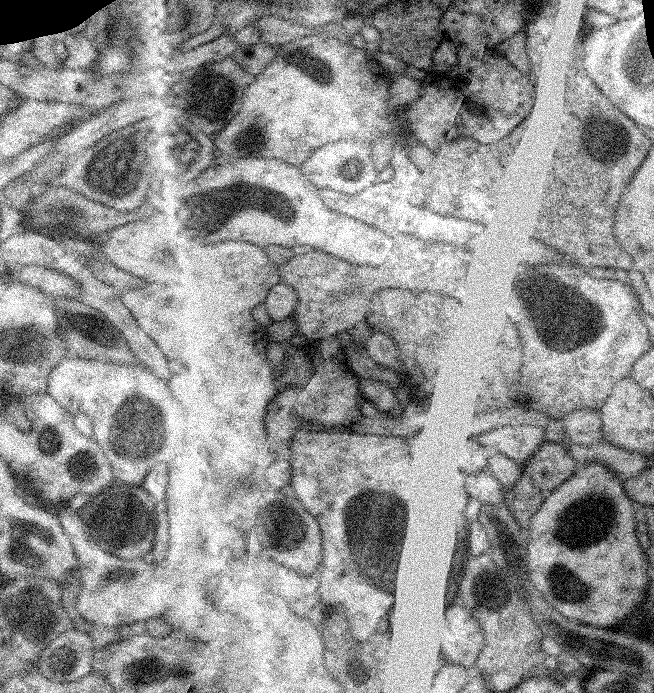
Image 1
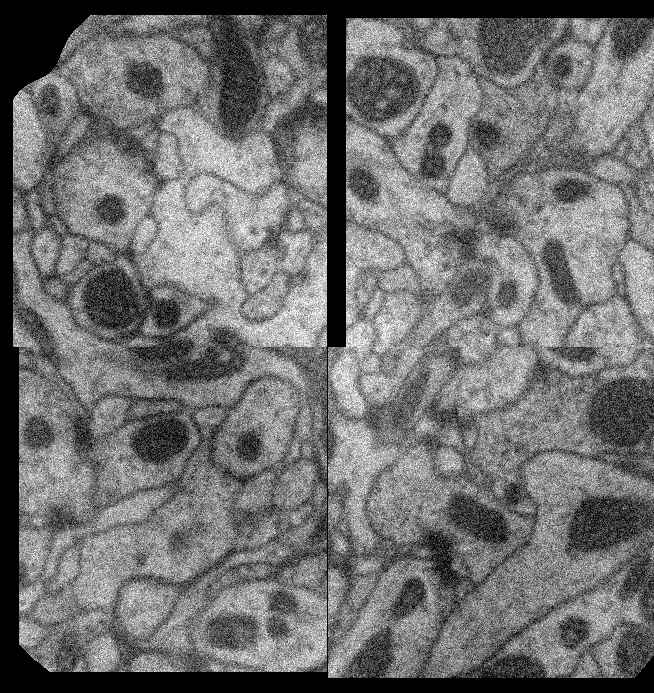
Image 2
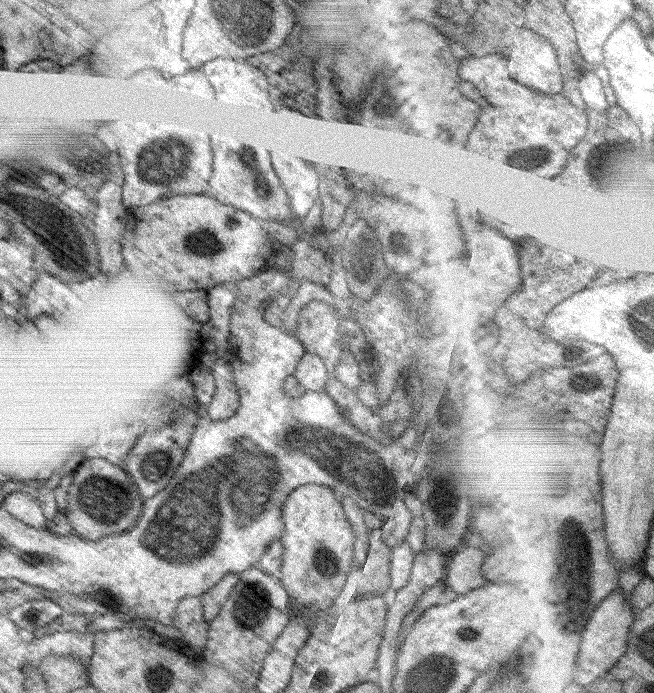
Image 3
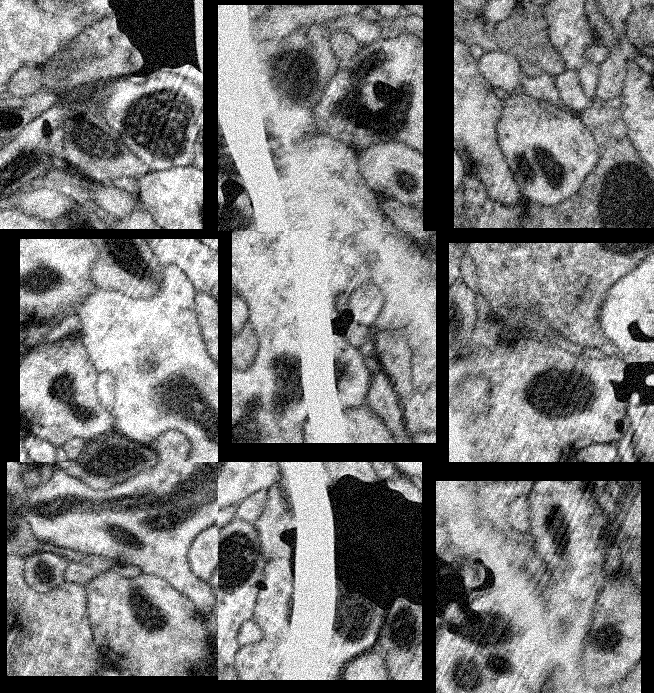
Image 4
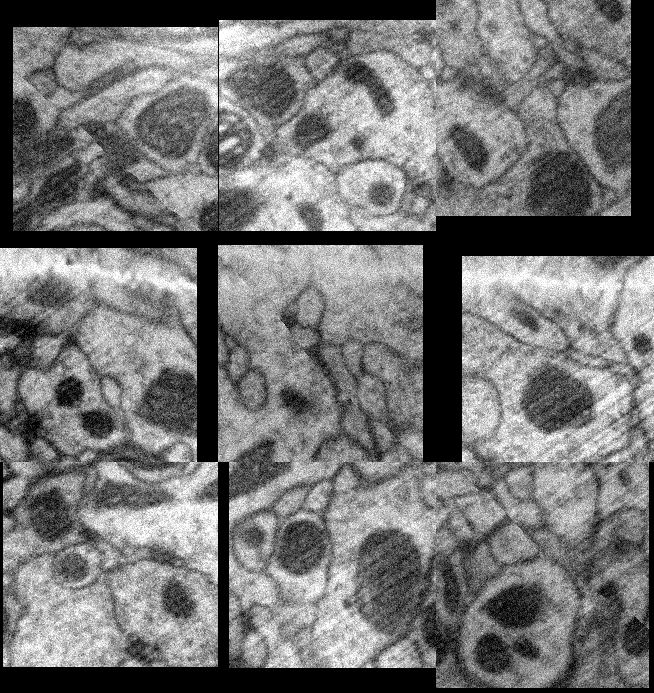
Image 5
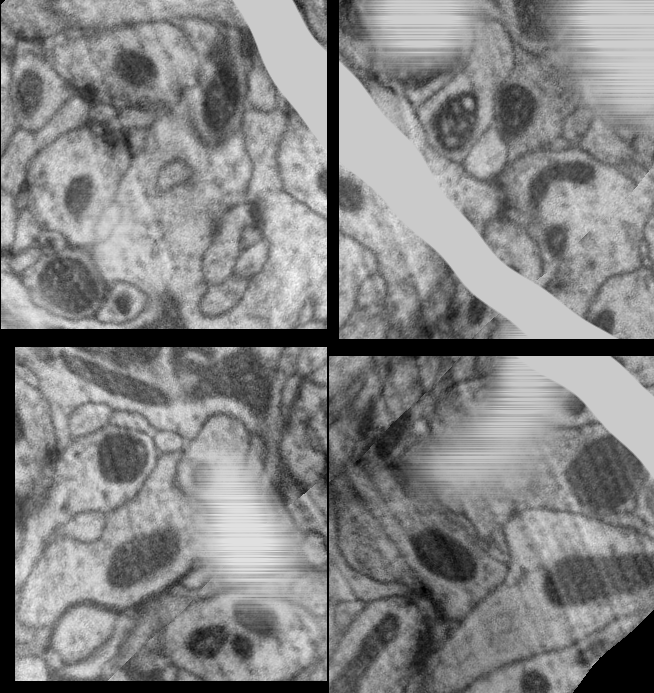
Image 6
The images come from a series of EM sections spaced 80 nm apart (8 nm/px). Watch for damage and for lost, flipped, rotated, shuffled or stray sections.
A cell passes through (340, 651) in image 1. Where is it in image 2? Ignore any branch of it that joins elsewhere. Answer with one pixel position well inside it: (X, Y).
(52, 610)

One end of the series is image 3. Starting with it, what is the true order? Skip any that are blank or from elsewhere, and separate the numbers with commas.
3, 2, 6, 4, 5, 1

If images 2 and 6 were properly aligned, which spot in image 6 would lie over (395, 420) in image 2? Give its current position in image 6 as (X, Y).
(364, 470)

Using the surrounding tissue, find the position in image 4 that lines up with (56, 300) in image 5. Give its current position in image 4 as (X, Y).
(70, 290)

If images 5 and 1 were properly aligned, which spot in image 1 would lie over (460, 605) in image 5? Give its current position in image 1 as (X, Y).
(513, 543)

